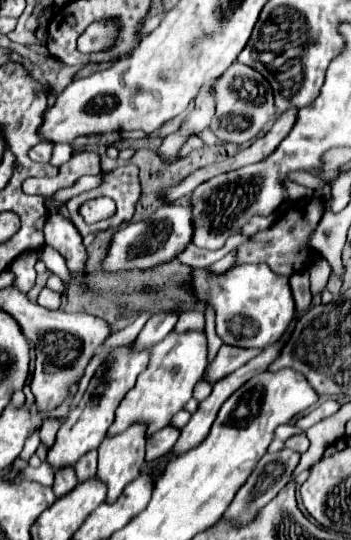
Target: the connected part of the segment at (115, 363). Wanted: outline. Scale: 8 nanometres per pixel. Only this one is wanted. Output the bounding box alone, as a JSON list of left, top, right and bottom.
[47,343,149,469]

